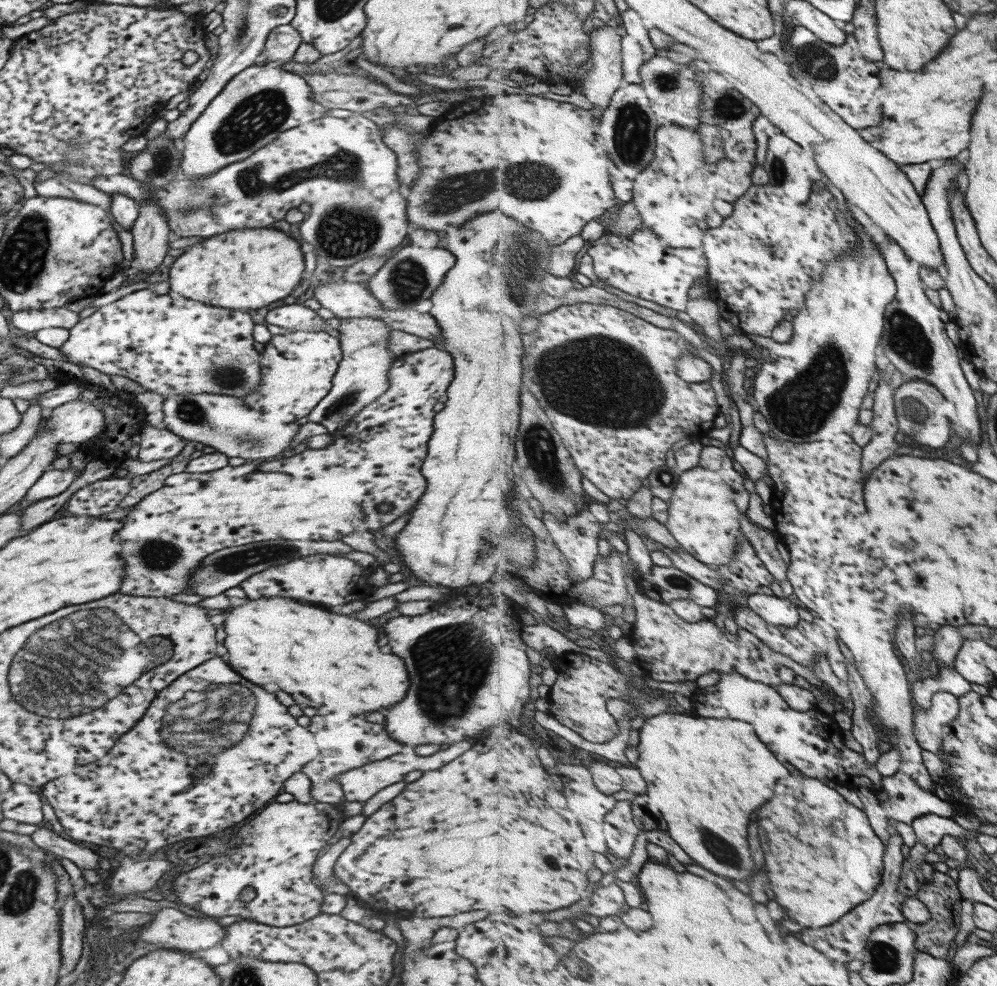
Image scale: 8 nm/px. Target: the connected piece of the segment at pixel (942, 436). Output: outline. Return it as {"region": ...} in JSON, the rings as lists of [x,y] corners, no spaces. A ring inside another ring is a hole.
{"region":[[[909,380],[903,382],[895,389],[895,410],[897,410],[897,420],[899,420],[899,431],[903,434],[911,434],[919,444],[929,444],[933,448],[943,448],[953,436],[953,424],[943,414],[941,404],[947,398],[930,382],[924,380]]]}

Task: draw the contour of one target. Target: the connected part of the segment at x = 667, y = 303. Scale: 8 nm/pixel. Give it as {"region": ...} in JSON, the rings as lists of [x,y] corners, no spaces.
{"region":[[[646,227],[629,236],[606,233],[599,240],[590,242],[587,253],[593,258],[596,276],[607,285],[679,312],[686,312],[690,301],[689,291],[698,284],[699,278],[708,279],[710,274],[710,260],[702,249],[673,248]]]}

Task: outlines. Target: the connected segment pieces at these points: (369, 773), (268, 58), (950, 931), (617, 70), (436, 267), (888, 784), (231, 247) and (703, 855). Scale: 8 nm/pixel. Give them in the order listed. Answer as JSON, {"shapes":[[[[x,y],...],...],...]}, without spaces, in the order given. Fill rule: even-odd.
{"shapes":[[[[469,738],[469,740],[463,740],[463,742],[444,746],[435,752],[435,754],[431,754],[431,756],[419,756],[409,750],[405,750],[388,756],[383,760],[373,761],[363,764],[363,766],[340,772],[334,776],[334,780],[336,780],[336,783],[340,786],[344,800],[347,802],[365,802],[369,800],[373,794],[379,792],[381,788],[385,788],[385,786],[389,786],[389,784],[393,784],[393,782],[403,780],[405,774],[411,770],[435,770],[437,767],[451,762],[451,760],[459,756],[463,751],[466,751],[469,746],[476,741],[477,740],[473,740],[473,738]]],[[[290,24],[286,26],[276,26],[269,31],[263,45],[263,50],[260,52],[257,62],[261,64],[271,64],[272,66],[275,66],[281,70],[282,64],[293,61],[293,53],[301,41],[300,34]]],[[[935,871],[931,882],[921,884],[919,892],[916,894],[919,900],[922,900],[929,908],[932,914],[930,922],[918,924],[913,921],[906,923],[918,934],[917,948],[920,952],[929,953],[937,958],[949,958],[949,950],[952,950],[953,940],[957,936],[958,930],[958,905],[957,901],[962,900],[962,892],[958,887],[958,881],[955,882],[947,873]]],[[[604,25],[591,32],[591,61],[594,68],[580,84],[584,96],[591,104],[604,110],[608,108],[613,95],[625,85],[623,68],[623,37],[617,27]]],[[[403,246],[397,252],[391,254],[384,263],[365,281],[363,285],[379,301],[380,307],[384,310],[403,310],[412,308],[415,302],[427,300],[431,293],[442,283],[445,272],[451,268],[455,257],[441,246],[436,248],[417,248],[417,246]]],[[[901,770],[893,776],[884,777],[881,788],[890,798],[889,803],[885,805],[882,804],[882,807],[891,820],[912,825],[914,820],[928,814],[938,814],[945,818],[952,818],[958,811],[957,806],[949,800],[941,800],[941,798],[934,795],[932,791],[925,790],[922,786],[919,786],[917,781],[914,781],[911,776]]],[[[231,230],[191,245],[168,269],[168,284],[177,295],[228,310],[255,310],[289,296],[303,275],[298,242],[279,230]]],[[[665,711],[647,718],[639,734],[641,758],[635,766],[648,782],[646,794],[652,798],[656,810],[661,810],[669,822],[669,835],[685,848],[691,859],[697,860],[697,864],[713,874],[733,880],[753,878],[757,866],[749,848],[749,822],[751,816],[775,796],[773,788],[781,778],[789,776],[789,770],[765,744],[761,744],[755,728],[743,720],[693,718]]]]}

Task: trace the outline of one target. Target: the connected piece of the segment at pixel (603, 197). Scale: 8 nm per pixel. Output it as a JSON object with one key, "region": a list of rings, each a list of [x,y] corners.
{"region":[[[487,84],[483,91],[475,93],[471,99],[459,104],[452,104],[450,110],[433,120],[428,132],[421,133],[422,141],[415,147],[415,156],[417,156],[417,162],[420,166],[419,176],[415,179],[414,184],[404,192],[405,216],[409,228],[434,232],[439,238],[439,244],[443,246],[442,236],[444,234],[455,230],[459,224],[471,220],[476,214],[487,211],[497,211],[498,213],[505,211],[509,216],[515,216],[515,220],[523,222],[527,228],[541,232],[550,246],[565,244],[573,236],[581,235],[589,222],[599,220],[599,216],[603,216],[606,210],[620,202],[613,184],[611,184],[611,172],[609,172],[609,165],[614,164],[614,162],[607,154],[606,140],[600,129],[601,117],[597,116],[597,112],[593,112],[592,117],[589,110],[583,110],[583,108],[569,104],[569,102],[555,102],[555,100],[549,100],[543,96],[532,96],[515,90],[510,91],[508,88],[504,88],[503,84]]]}

